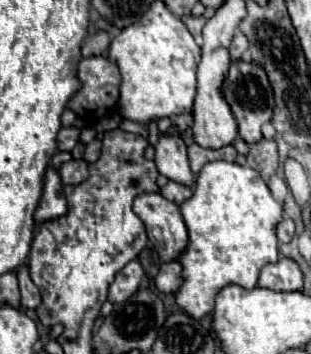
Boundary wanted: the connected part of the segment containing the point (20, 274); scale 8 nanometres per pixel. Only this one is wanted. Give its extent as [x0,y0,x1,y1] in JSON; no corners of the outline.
[17,264,41,310]

